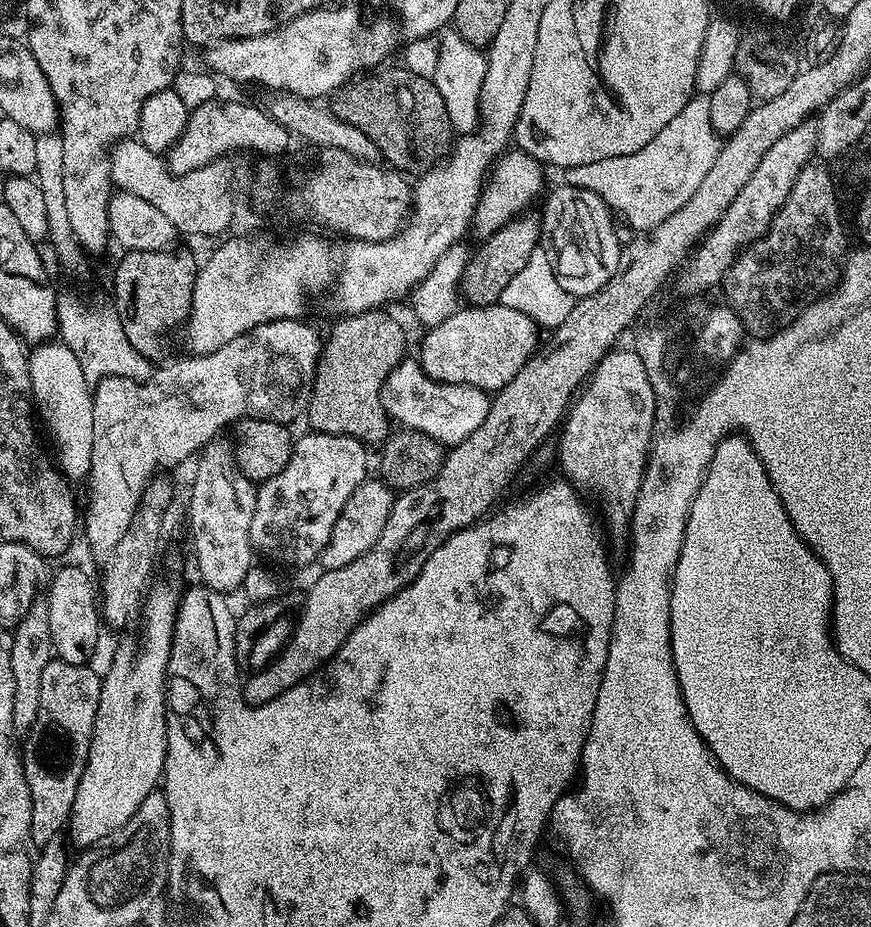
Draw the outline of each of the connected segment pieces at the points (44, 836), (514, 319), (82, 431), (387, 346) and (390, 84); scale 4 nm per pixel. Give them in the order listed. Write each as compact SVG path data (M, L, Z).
M53 658L46 670L42 670L42 702L38 702L38 716L34 718L34 722L38 722L38 736L42 736L44 742L34 744L38 748L36 754L22 754L24 777L32 799L32 825L28 831L28 838L33 845L44 845L55 836L61 835L68 817L72 814L74 794L78 794L78 782L82 778L82 770L90 754L90 738L98 710L101 679L101 673L96 673L92 666L71 664L59 658Z
M501 303L481 308L460 306L444 322L429 327L424 334L418 359L425 374L439 384L473 384L489 394L505 388L540 346L539 325L526 314Z
M63 342L35 345L28 353L28 369L32 403L38 413L39 423L42 428L44 423L44 428L52 439L51 451L54 453L55 463L69 481L87 481L94 454L93 389L86 374L82 374L82 366L78 366L78 358L74 358L74 350L67 348Z
M373 310L353 316L341 315L339 319L322 344L320 364L316 368L316 378L312 381L312 393L306 413L307 427L311 431L325 432L331 436L353 436L365 446L383 445L390 435L390 421L382 402L382 390L384 379L390 374L392 367L405 359L404 328L388 310Z
M403 66L379 72L339 89L330 100L332 113L342 122L358 126L395 171L412 178L419 177L436 167L452 151L454 133L450 114L446 114L446 102L442 102L442 94L438 94L435 79L412 74Z

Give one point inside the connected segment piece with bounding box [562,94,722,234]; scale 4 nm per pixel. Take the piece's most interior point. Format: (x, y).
(646, 187)

